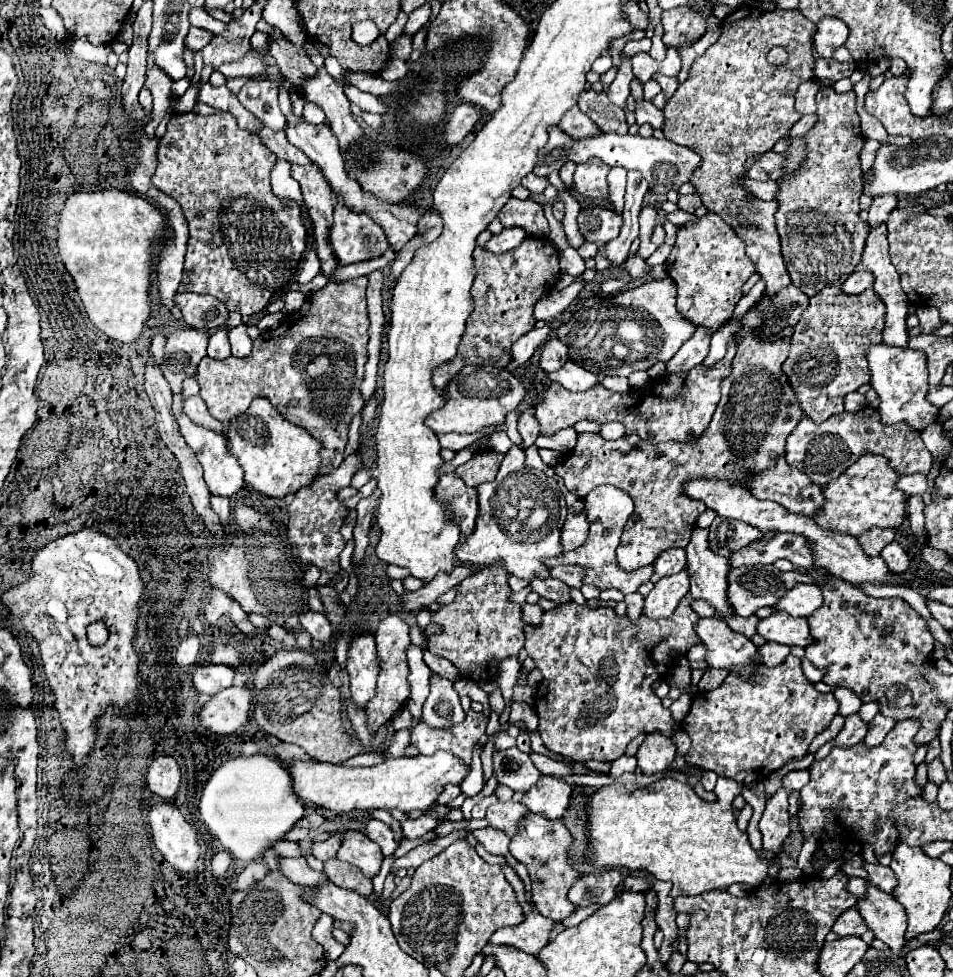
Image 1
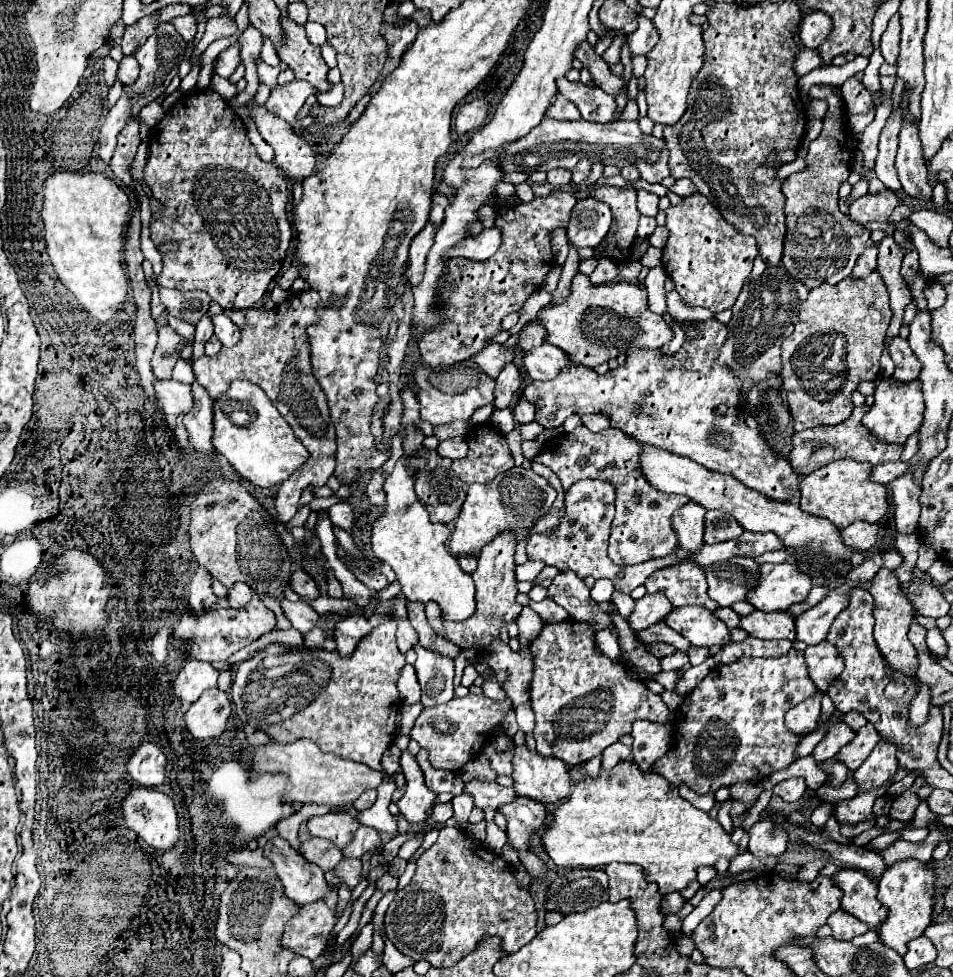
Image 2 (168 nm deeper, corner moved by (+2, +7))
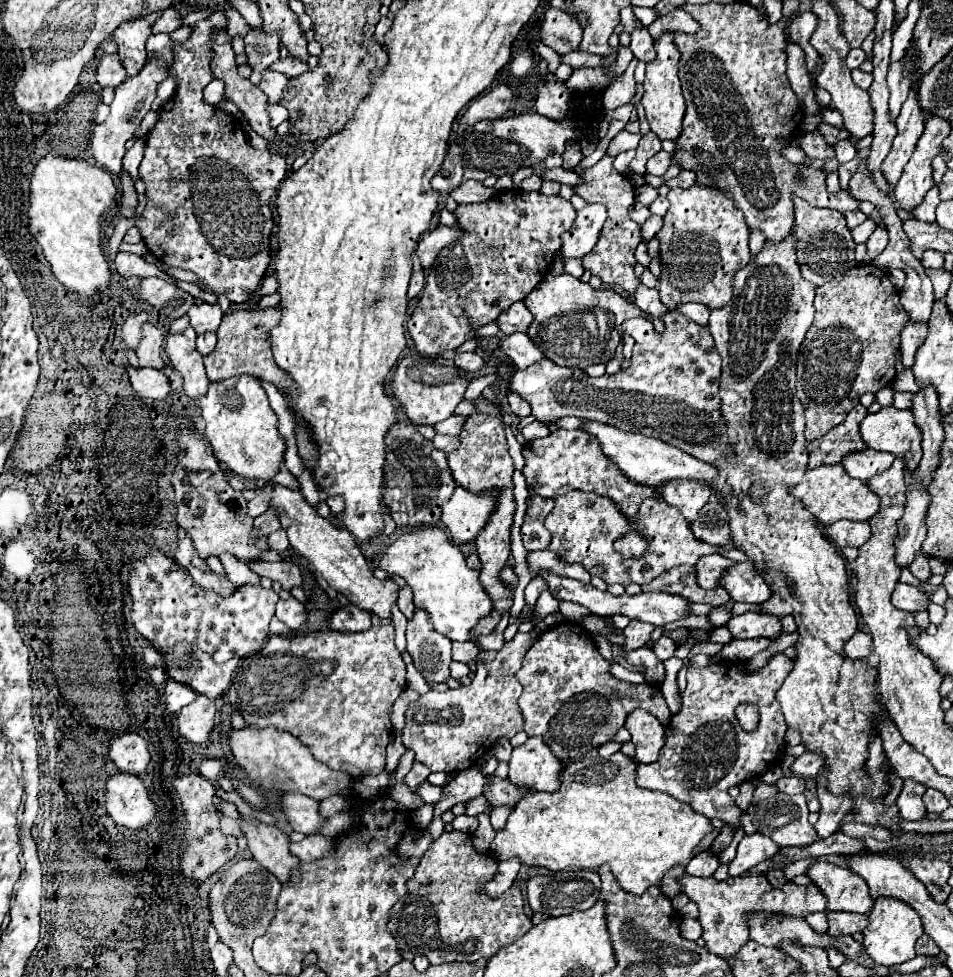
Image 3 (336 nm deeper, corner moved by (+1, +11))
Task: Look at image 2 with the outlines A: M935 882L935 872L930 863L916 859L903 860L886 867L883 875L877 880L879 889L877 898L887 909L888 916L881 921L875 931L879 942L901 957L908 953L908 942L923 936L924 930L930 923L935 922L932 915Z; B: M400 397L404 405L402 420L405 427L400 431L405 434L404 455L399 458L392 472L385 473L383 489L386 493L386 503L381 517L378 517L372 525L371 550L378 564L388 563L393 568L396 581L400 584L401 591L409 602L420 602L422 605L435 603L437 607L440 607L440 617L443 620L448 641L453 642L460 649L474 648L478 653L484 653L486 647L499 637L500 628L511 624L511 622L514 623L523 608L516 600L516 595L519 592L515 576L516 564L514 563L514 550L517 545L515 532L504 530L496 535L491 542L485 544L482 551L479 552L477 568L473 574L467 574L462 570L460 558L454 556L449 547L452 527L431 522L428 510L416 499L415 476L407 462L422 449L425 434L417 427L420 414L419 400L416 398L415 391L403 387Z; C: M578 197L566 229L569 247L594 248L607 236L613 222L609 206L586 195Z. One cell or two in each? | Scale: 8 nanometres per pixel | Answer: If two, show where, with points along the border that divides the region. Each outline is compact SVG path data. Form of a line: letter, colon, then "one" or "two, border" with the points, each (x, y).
A: one
B: two, border (471, 575), (476, 604), (473, 614), (461, 622), (443, 621)
C: one

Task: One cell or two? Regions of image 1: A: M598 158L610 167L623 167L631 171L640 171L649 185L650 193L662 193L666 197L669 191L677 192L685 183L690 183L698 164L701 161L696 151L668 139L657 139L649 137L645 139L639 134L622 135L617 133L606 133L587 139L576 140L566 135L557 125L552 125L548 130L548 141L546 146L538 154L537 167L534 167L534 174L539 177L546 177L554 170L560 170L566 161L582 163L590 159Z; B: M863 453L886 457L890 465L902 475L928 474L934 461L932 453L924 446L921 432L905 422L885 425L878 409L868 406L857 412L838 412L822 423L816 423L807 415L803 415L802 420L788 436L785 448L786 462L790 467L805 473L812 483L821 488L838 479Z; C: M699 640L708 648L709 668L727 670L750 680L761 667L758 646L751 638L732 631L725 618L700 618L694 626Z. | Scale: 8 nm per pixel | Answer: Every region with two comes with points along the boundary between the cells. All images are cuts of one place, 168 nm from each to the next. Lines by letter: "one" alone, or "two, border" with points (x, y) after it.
A: one
B: one
C: one

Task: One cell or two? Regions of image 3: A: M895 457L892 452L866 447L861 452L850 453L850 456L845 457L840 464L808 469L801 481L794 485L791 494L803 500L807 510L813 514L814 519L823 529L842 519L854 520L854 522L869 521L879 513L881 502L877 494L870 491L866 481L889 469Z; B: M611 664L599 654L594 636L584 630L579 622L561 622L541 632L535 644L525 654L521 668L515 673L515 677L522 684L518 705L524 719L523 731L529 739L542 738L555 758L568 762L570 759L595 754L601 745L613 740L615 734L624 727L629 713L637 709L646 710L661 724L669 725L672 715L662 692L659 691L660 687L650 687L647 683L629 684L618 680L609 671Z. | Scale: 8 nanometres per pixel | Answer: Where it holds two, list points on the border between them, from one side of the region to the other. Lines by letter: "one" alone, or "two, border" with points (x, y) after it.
A: two, border (841, 463), (847, 474), (865, 482)
B: one

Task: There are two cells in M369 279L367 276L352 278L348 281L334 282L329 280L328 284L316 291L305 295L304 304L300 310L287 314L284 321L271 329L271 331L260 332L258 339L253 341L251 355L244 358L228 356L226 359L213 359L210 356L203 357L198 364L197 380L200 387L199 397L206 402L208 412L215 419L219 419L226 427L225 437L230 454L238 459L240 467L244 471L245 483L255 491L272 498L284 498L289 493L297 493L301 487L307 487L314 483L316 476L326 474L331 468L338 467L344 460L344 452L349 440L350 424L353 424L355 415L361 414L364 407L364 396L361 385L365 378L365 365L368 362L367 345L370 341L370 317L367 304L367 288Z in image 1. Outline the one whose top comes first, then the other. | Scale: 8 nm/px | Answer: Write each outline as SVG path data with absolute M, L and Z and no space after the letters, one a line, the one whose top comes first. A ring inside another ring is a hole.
M367 276L343 282L329 280L320 291L305 295L300 310L291 314L286 313L284 321L278 327L264 333L260 332L258 339L253 341L252 352L248 357L228 356L226 359L203 357L197 369L199 397L206 402L212 417L219 419L226 427L232 419L244 414L256 398L268 399L286 421L307 429L322 443L319 474L324 475L331 471L331 468L338 467L344 460L350 424L353 424L355 415L361 414L364 407L361 385L365 378L365 365L368 362L367 345L370 341L371 326L367 304L368 282Z
M256 398L244 414L227 423L225 437L230 454L238 459L245 483L272 498L284 498L314 483L319 475L322 443L307 429L286 421L268 399Z

